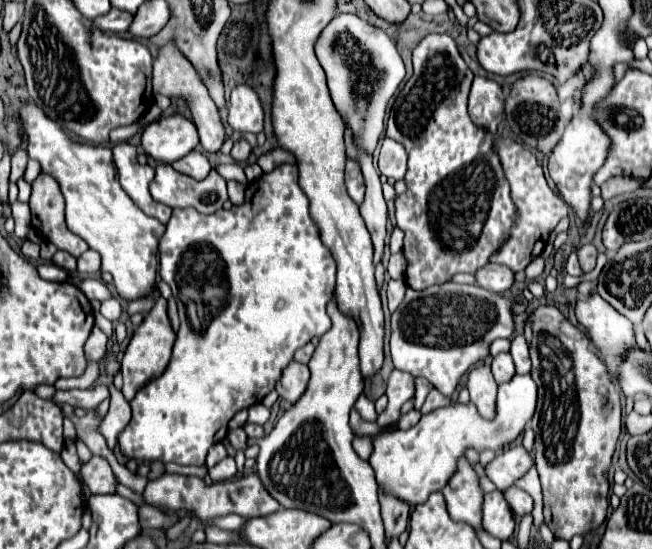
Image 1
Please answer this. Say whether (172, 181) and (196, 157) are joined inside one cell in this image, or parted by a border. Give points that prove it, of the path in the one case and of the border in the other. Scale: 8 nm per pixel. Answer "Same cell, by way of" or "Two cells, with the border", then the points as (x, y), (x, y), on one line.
Two cells, with the border (170, 164), (176, 172), (181, 172), (199, 181), (207, 178), (213, 169)

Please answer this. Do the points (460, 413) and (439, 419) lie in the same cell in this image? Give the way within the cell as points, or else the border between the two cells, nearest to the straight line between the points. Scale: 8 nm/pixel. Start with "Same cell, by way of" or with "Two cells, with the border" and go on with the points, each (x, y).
Same cell, by way of (449, 419)

